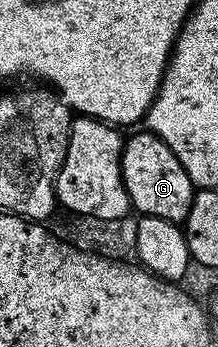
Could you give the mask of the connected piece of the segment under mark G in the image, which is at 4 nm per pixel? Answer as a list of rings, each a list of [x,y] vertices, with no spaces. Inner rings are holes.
[[[142,133],[128,137],[123,143],[121,172],[131,205],[136,211],[140,210],[140,215],[149,218],[164,218],[176,224],[186,223],[196,187],[191,185],[185,168],[181,168],[181,160],[173,156],[169,144],[153,133]]]

